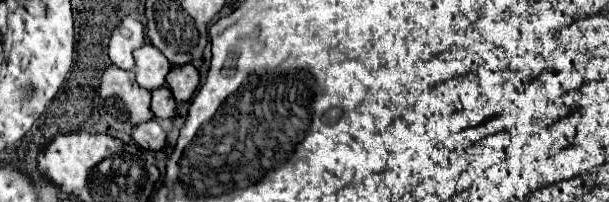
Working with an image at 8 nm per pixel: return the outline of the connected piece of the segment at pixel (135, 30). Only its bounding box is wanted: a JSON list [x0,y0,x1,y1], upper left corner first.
[109,16,145,70]

